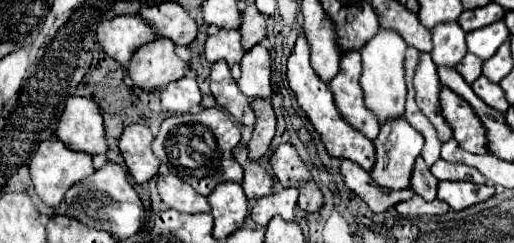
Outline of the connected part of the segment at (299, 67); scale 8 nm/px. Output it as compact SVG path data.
M305 31L299 33L297 37L297 43L291 51L291 57L287 61L287 81L289 81L289 87L295 91L297 95L297 103L299 107L307 113L309 121L313 123L313 127L319 131L327 151L333 155L333 157L345 157L345 159L351 159L355 163L359 163L363 169L371 171L373 163L375 163L375 145L371 139L367 139L361 131L357 131L355 127L351 127L339 113L339 109L335 107L335 99L333 99L333 93L329 89L327 83L323 83L319 79L319 75L315 73L315 69L311 67L311 49L309 49L309 41L305 37Z

